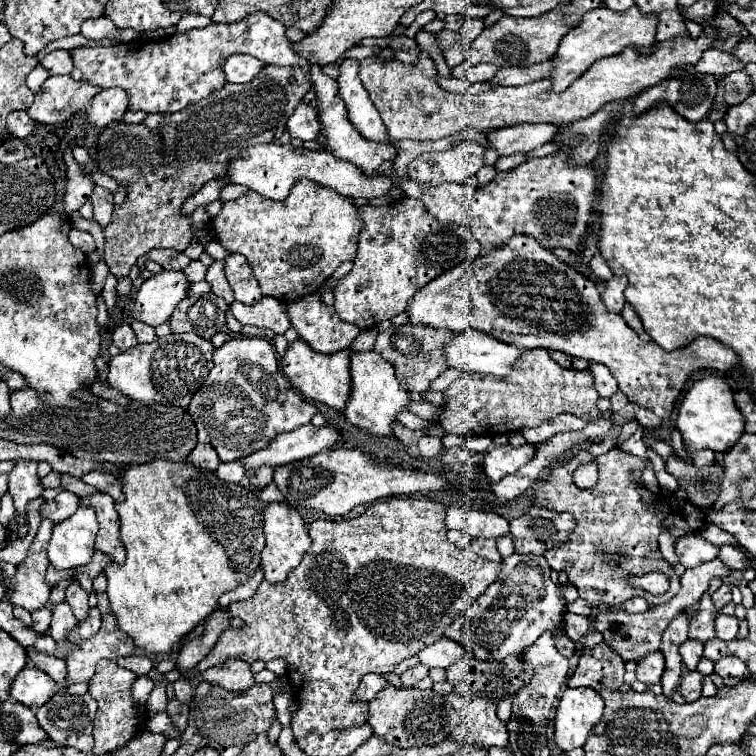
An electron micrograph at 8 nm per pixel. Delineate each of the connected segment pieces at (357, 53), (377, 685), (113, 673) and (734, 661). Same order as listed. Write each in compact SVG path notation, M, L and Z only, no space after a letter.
M355 46L352 49L346 51L343 54L344 59L351 58L358 61L361 61L367 57L375 57L379 51L383 51L381 47L378 46Z
M367 673L367 675L363 677L359 689L357 689L357 697L359 697L361 701L371 701L371 699L375 699L375 695L377 695L381 689L385 689L387 685L389 685L389 683L387 683L387 679L385 679L383 675L379 675L379 673Z
M103 661L99 663L99 671L89 681L89 695L97 699L99 703L99 709L95 715L95 727L93 727L93 737L95 737L93 753L95 755L115 751L117 747L125 745L131 737L135 737L139 727L143 727L147 719L147 711L135 707L135 703L131 701L131 683L135 679L137 675L133 671L121 669L115 661Z
M723 657L715 663L715 673L721 677L743 677L747 673L747 665L739 657Z

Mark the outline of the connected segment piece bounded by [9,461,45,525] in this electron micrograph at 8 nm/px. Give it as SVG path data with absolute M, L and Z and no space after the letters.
M17 461L15 469L9 473L9 493L15 501L17 517L15 521L19 525L25 525L27 521L27 503L31 499L41 497L45 487L41 485L41 479L37 475L37 463L35 461Z

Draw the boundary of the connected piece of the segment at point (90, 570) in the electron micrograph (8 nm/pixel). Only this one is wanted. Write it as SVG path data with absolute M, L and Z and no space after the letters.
M95 551L95 555L93 555L91 563L89 563L85 569L87 569L87 575L89 575L91 579L95 579L97 575L101 575L101 573L107 569L107 565L111 565L111 557L109 557L109 555L105 555L105 553Z

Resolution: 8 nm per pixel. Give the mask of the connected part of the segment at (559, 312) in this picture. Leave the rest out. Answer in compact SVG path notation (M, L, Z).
M513 235L503 247L497 247L483 257L475 257L471 261L459 263L451 271L439 275L437 279L427 283L427 287L423 287L423 291L419 291L415 299L411 299L411 303L407 305L407 313L411 317L411 323L449 329L455 335L473 329L491 335L503 343L515 345L519 349L537 349L537 347L549 351L557 349L567 355L587 359L591 363L603 363L619 381L619 389L627 395L631 403L649 407L661 419L667 419L671 415L673 403L693 371L697 369L727 371L733 365L739 365L737 355L723 343L715 341L713 337L695 337L687 345L667 353L657 343L643 341L625 323L621 315L607 311L603 297L591 279L587 279L585 275L581 275L561 259L557 259L553 251L541 247L529 235Z

